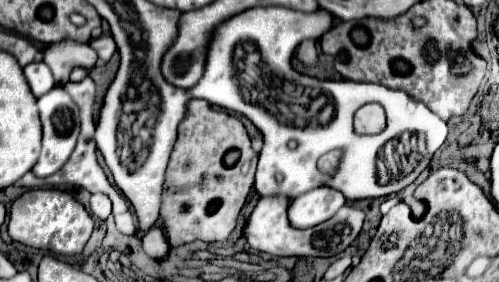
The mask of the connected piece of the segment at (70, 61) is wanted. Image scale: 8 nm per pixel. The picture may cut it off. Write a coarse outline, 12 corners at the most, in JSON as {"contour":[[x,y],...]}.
{"contour":[[88,43],[49,44],[43,62],[57,84],[67,83],[74,68],[95,66]]}

